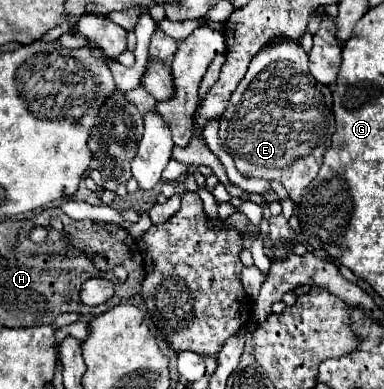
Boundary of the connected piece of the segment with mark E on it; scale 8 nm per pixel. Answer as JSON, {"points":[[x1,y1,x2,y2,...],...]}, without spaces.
{"points":[[274,39,270,47,264,47,252,61,250,67,238,83,230,103,220,119,220,141,226,147,226,153,234,159,236,169,252,179,280,181,288,191,294,203,300,203,302,191,312,183,318,175,326,149,330,147,330,137,334,135,336,121,332,113,332,93,324,83,318,83,308,71,308,55,298,41,292,39]]}

